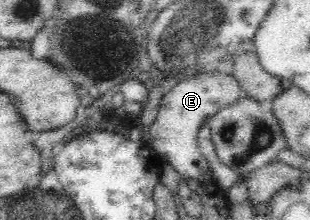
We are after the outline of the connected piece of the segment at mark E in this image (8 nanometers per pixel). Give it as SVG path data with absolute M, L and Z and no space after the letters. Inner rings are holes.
M219 70L212 74L200 74L198 78L178 81L160 100L160 108L154 122L149 126L150 146L160 155L165 155L168 163L187 179L208 180L210 165L200 154L197 143L200 126L226 105L231 105L241 94L239 82L230 74Z

